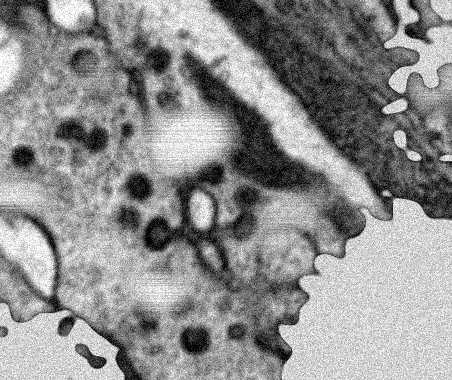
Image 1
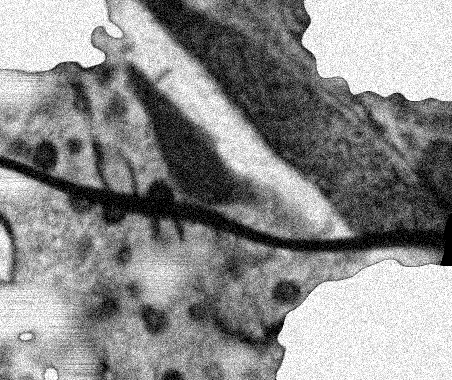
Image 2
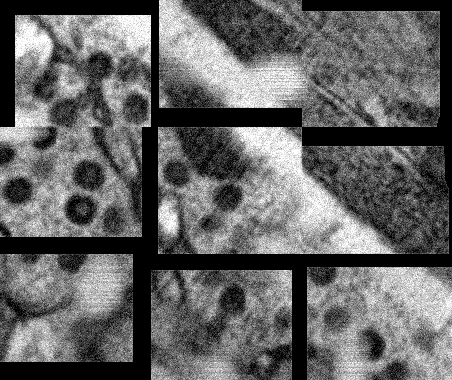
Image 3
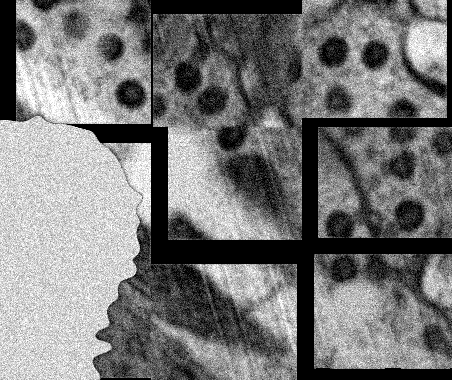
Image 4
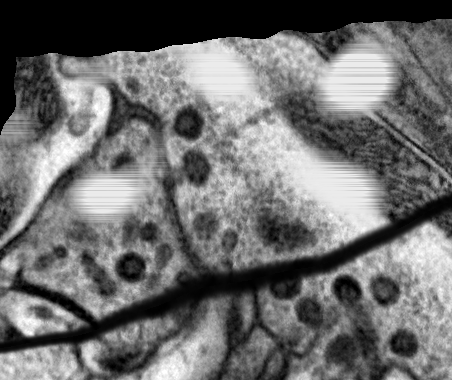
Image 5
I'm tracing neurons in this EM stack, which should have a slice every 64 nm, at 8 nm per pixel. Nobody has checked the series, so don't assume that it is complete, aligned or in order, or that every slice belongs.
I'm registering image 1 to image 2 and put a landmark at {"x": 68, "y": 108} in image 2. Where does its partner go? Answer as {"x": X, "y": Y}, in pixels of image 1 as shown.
{"x": 122, "y": 94}

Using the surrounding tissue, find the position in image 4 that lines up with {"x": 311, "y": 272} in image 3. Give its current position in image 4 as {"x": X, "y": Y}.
{"x": 140, "y": 92}

